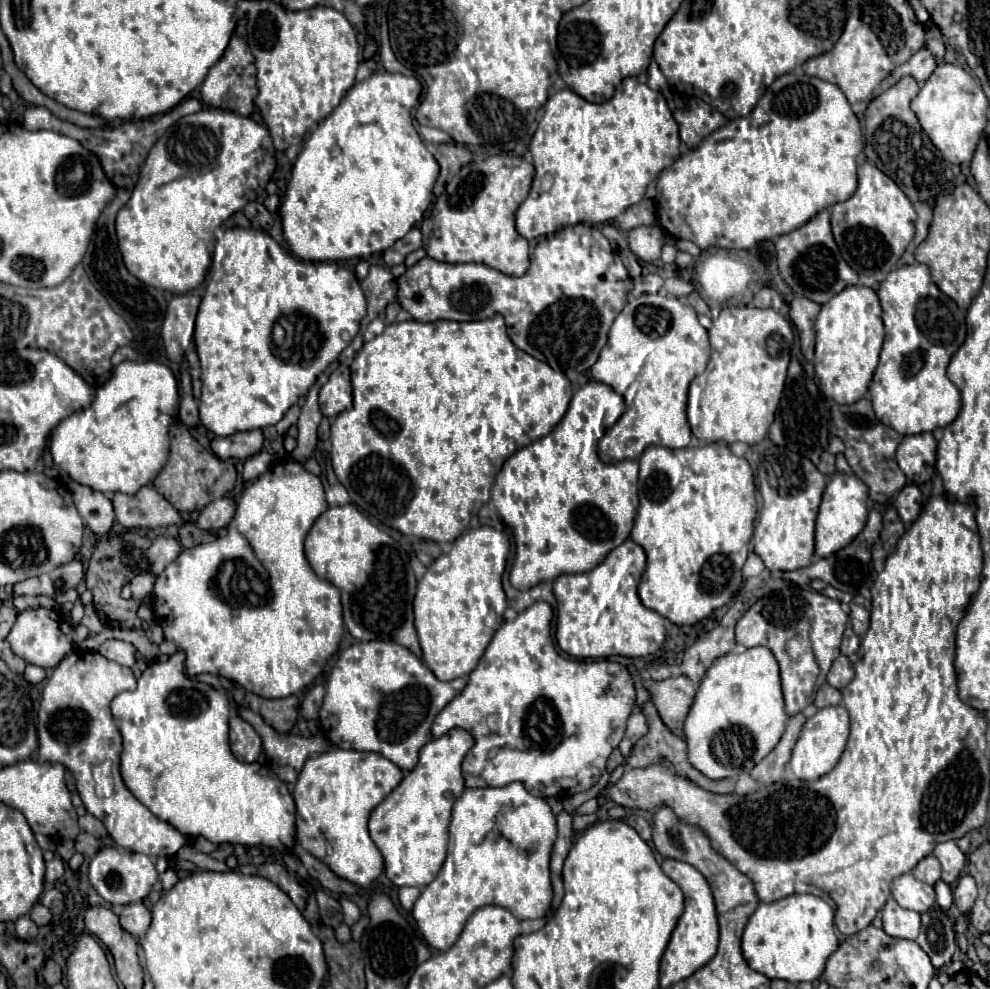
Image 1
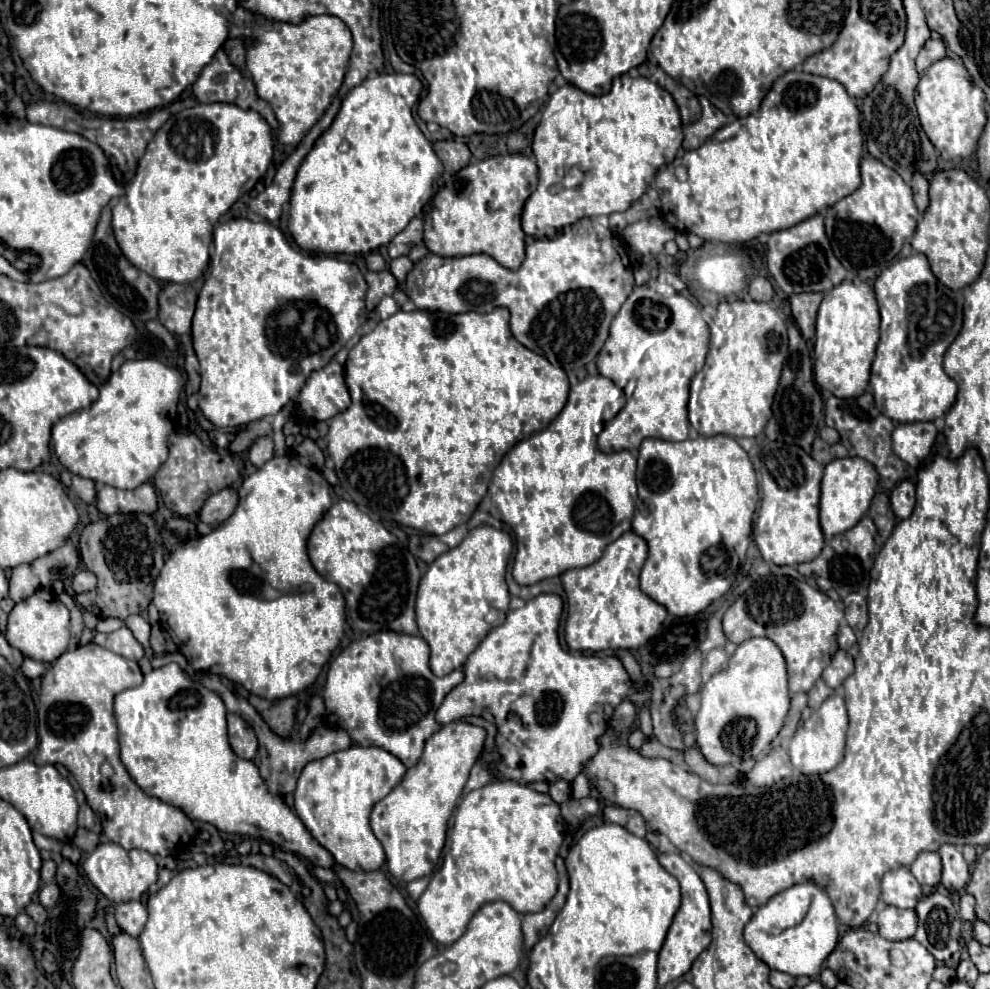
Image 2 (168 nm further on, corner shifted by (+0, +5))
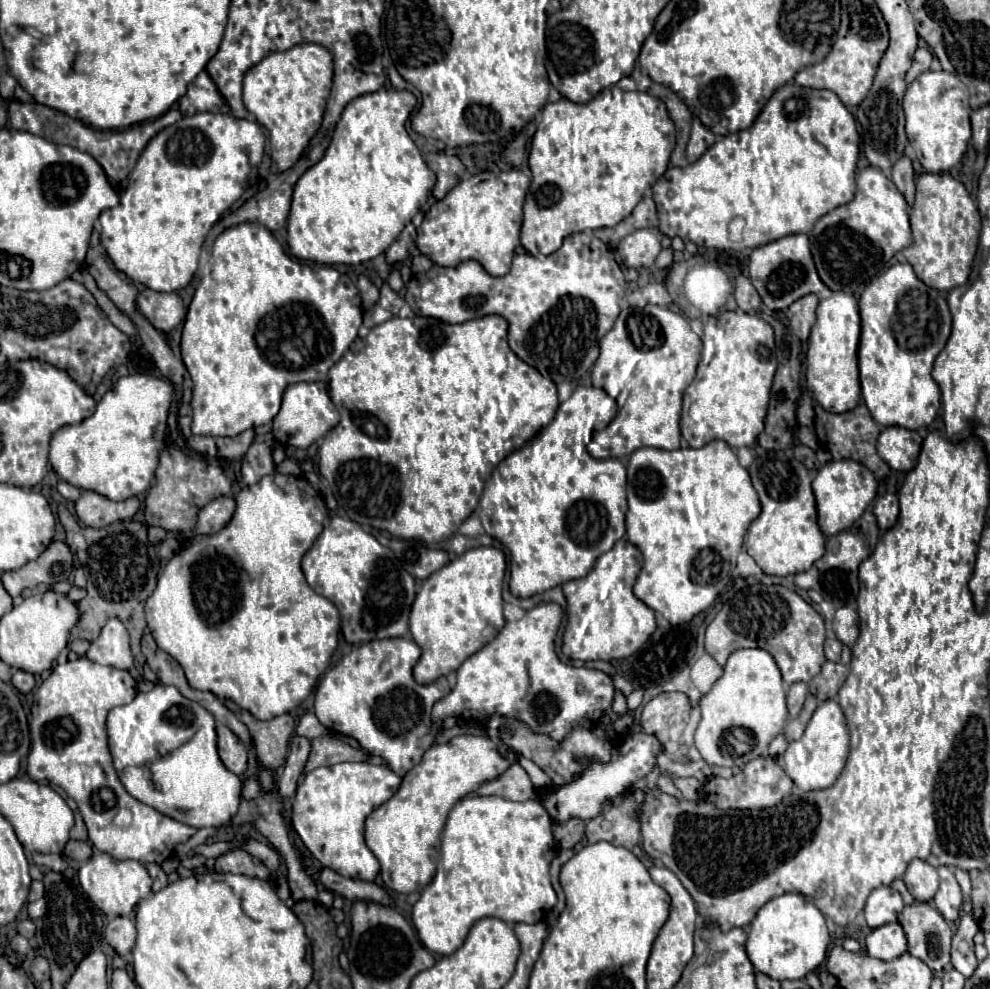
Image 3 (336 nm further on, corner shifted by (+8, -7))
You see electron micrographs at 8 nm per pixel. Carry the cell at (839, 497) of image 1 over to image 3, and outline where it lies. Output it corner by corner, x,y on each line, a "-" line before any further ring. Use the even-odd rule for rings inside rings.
831,460
823,468
819,468
813,480
813,494
817,500
819,526
825,536
833,536
845,528
849,528
863,510
877,496
877,480
867,466
861,466
853,460

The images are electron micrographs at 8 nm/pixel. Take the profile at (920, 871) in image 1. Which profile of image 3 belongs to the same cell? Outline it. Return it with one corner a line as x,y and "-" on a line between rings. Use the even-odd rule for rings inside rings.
913,860
907,866
907,872
903,874
903,880
905,880
905,886
907,886
909,894
917,902
929,902
935,896
935,892
939,890
937,870
923,860

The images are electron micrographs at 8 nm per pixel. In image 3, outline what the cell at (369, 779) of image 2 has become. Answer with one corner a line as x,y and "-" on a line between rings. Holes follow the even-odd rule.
343,762
315,768
305,774
293,798
293,828
321,866
347,878
373,882
379,874
379,860
363,840
363,824
379,804
397,792
399,784
401,778
391,768
369,762

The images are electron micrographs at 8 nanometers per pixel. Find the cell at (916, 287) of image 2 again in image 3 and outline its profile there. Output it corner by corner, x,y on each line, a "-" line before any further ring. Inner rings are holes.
893,264
879,278
871,280
859,296
861,338
859,338
859,382
864,404
881,426
919,430
929,426
939,410
941,390
931,378
933,362
951,334
951,314
943,292
925,286
909,264

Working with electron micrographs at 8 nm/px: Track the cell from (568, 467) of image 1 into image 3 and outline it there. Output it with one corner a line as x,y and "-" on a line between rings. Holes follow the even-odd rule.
571,385
573,396
559,404
553,422
523,448
511,452
493,470
491,478
485,482
479,502
479,508
491,520
493,538
497,538
509,550
509,588
511,594
519,598
529,598
569,580
583,578
593,568
595,560
625,536
625,513
628,508
625,466
617,458
593,458
585,448
591,442
591,434
605,428
615,417
616,401
599,388

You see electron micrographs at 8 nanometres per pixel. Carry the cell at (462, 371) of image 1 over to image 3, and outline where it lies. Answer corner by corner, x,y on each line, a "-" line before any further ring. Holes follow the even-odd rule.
393,316
373,326
367,338
355,340
329,370
327,388
341,422
323,438
319,472
353,522
427,544
453,536
477,508
491,470
553,420
559,406
557,388
511,352
507,328
501,316
461,324

